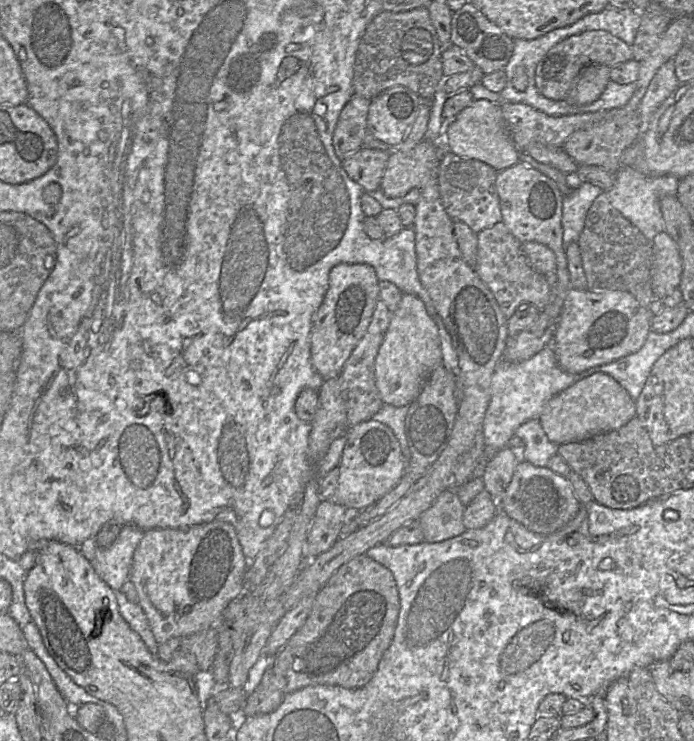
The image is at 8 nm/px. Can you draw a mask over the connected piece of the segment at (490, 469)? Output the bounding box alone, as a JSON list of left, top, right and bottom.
[481,448,520,501]

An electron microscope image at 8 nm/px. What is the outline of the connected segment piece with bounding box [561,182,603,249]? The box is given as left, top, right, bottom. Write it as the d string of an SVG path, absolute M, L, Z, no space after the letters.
M582 182L577 189L563 196L561 226L564 249L568 244L577 242L584 227L586 213L602 192L600 188Z

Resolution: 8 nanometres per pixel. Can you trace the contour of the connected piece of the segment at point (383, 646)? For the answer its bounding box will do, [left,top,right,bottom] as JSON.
[270,555,400,695]

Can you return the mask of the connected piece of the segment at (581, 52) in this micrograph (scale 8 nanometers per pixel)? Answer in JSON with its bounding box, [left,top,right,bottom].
[535,31,632,101]

